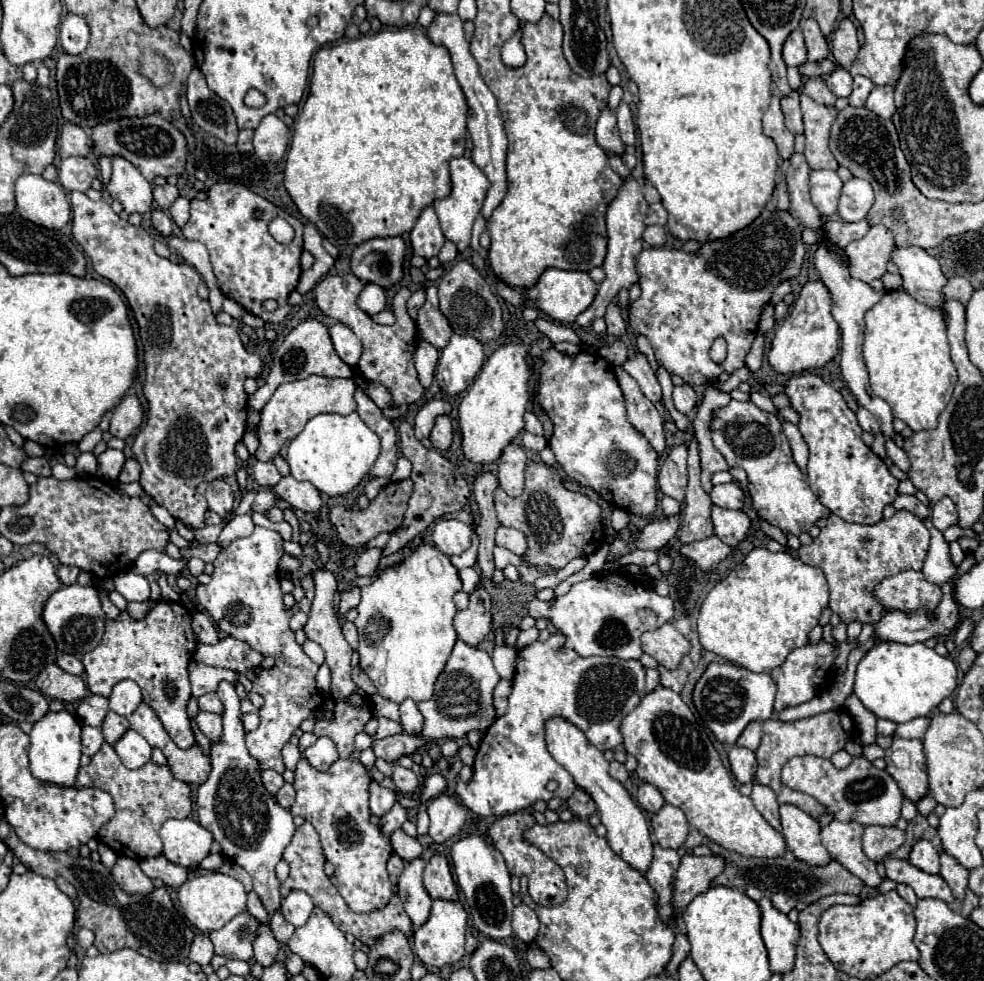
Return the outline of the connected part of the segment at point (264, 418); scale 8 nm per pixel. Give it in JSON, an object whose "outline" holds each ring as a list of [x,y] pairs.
{"outline":[[[310,375],[302,381],[282,383],[260,411],[260,427],[258,427],[260,447],[256,451],[256,459],[272,461],[280,453],[282,445],[290,443],[304,429],[304,423],[318,413],[338,413],[338,415],[352,413],[356,409],[354,389],[356,389],[354,379],[328,379],[318,375]]]}

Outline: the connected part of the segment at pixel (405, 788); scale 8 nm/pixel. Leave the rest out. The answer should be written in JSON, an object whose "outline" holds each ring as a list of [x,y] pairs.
{"outline":[[[398,763],[394,765],[392,781],[396,785],[396,791],[400,791],[404,795],[412,795],[418,789],[418,777],[412,773],[412,769],[404,769]]]}

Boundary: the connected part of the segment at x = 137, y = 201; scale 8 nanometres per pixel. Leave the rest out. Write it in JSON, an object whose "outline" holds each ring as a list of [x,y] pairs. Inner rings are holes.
{"outline":[[[122,157],[112,159],[112,179],[106,189],[112,199],[118,199],[124,205],[128,215],[144,215],[152,211],[152,183],[148,183],[142,173]]]}

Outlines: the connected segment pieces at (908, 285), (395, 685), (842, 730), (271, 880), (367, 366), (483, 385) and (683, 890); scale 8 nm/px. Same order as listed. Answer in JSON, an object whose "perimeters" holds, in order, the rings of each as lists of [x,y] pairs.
{"perimeters":[[[[896,247],[894,253],[892,253],[892,263],[900,269],[900,275],[904,279],[902,287],[916,299],[916,301],[922,301],[926,305],[932,305],[932,307],[942,307],[942,303],[946,301],[946,297],[942,295],[942,287],[946,283],[946,277],[944,273],[940,271],[940,265],[934,257],[930,257],[924,249],[920,247]]],[[[420,545],[408,557],[404,557],[402,563],[382,569],[376,579],[360,591],[362,601],[356,607],[358,617],[354,621],[360,635],[360,667],[372,679],[378,693],[394,703],[402,703],[406,697],[414,699],[416,703],[430,699],[434,691],[434,681],[444,671],[450,651],[456,643],[456,631],[452,625],[456,607],[452,595],[456,591],[462,591],[458,569],[452,565],[450,557],[440,553],[436,547]]],[[[824,711],[824,713],[818,713],[818,715],[812,715],[812,717],[806,717],[806,719],[798,719],[798,721],[792,721],[792,723],[784,723],[784,721],[778,721],[778,719],[768,719],[762,723],[762,743],[756,751],[756,757],[758,757],[758,771],[756,771],[756,781],[760,781],[760,785],[768,785],[776,797],[778,797],[778,803],[780,805],[796,805],[800,807],[804,813],[808,813],[810,817],[818,819],[826,807],[822,803],[818,803],[812,795],[806,795],[806,793],[800,793],[800,791],[792,791],[790,787],[786,787],[782,781],[780,781],[780,771],[782,767],[792,759],[792,757],[800,757],[800,755],[818,755],[818,757],[832,757],[836,751],[844,749],[844,745],[852,739],[854,735],[854,721],[852,717],[848,717],[846,711]]],[[[222,681],[216,695],[224,705],[222,713],[222,737],[212,743],[212,771],[208,779],[198,787],[198,819],[204,829],[208,829],[214,839],[220,843],[222,853],[244,867],[248,875],[254,879],[254,891],[258,893],[262,905],[266,907],[268,915],[280,909],[280,881],[274,873],[276,863],[282,859],[286,845],[290,843],[296,825],[294,817],[288,809],[284,809],[272,793],[262,783],[260,777],[260,763],[248,753],[244,745],[244,725],[240,713],[240,699],[234,691],[234,685]]],[[[352,273],[350,275],[326,275],[314,289],[316,295],[316,303],[320,307],[320,311],[344,325],[348,325],[354,335],[362,341],[362,357],[358,361],[358,369],[362,371],[362,375],[368,381],[378,381],[384,387],[390,389],[394,405],[402,405],[402,403],[414,403],[422,397],[424,389],[418,381],[416,369],[414,369],[414,349],[416,349],[416,325],[410,319],[410,315],[406,313],[406,297],[402,299],[394,299],[392,303],[392,311],[396,315],[396,323],[386,327],[386,325],[378,325],[370,319],[368,313],[364,313],[358,305],[356,305],[356,297],[362,293],[364,283],[358,281]]],[[[520,343],[502,345],[496,349],[474,383],[468,387],[460,407],[458,425],[462,433],[462,453],[472,463],[490,465],[500,459],[500,453],[514,441],[514,437],[524,429],[524,411],[528,403],[528,365],[524,361],[526,349]]],[[[686,855],[674,879],[674,911],[684,909],[696,895],[710,887],[710,881],[724,871],[724,857],[720,855]]]]}

